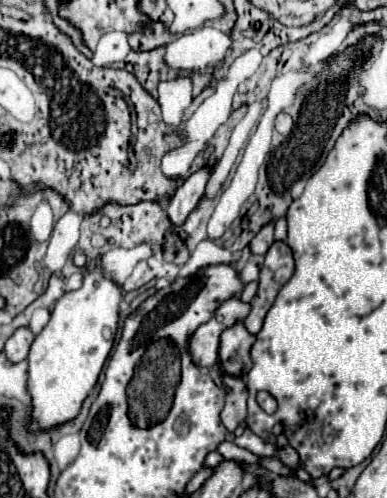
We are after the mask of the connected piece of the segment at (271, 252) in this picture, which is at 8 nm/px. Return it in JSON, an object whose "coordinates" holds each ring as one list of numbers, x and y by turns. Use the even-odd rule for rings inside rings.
{"coordinates":[[275,240,265,254,265,262,261,266,261,276,259,276,259,290,251,300,251,312,243,320,245,328,251,334,261,330,265,314,273,306,277,292,293,276,293,272,295,272,295,264,293,264,291,248,287,246,287,242]]}

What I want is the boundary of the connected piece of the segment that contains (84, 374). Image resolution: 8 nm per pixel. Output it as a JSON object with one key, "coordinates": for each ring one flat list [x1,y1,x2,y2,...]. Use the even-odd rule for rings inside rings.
{"coordinates":[[97,260,97,264,85,272,81,288,63,294,55,302,49,324,35,336,29,350,27,386,33,402,31,430,49,430,79,414,81,402,97,384,113,348,113,338,107,338,103,328,111,328,115,334,121,298,121,288,111,278,105,278,101,260]]}

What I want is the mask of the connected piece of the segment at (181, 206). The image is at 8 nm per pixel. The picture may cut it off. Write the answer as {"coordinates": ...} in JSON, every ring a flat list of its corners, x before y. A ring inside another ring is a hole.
{"coordinates":[[203,166,201,170,193,172,173,194,169,206,167,206,167,216,171,218,173,224,183,224,185,218,189,216,189,212,197,206,197,202,201,200,203,192,205,192,205,186,207,186,207,180,211,176,209,172,211,168,209,166]]}

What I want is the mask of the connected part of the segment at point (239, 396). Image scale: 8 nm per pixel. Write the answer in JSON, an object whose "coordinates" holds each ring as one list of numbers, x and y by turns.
{"coordinates":[[223,374,223,386,227,396,221,412,221,422,229,432,233,432,239,424,245,424,247,418,247,386,245,378,227,374]]}

